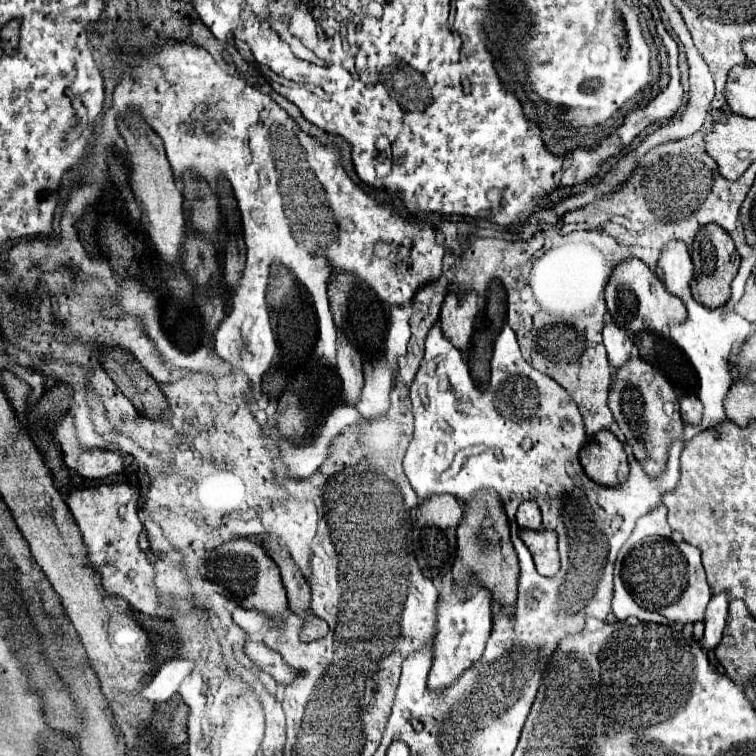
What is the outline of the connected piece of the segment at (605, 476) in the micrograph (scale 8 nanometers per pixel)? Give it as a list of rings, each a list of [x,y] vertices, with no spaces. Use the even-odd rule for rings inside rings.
[[[600,430],[580,450],[584,472],[600,484],[620,484],[628,476],[628,458],[622,442],[610,432]]]

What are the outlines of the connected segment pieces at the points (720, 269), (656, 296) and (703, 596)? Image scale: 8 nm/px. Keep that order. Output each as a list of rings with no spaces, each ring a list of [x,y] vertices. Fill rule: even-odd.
[[[706,224],[698,230],[692,246],[692,262],[694,262],[694,278],[692,278],[692,296],[696,302],[718,308],[726,304],[730,298],[730,282],[736,276],[736,270],[740,266],[740,254],[734,246],[732,236],[718,224]]]
[[[626,258],[624,262],[618,262],[612,270],[612,276],[604,290],[606,306],[612,316],[612,320],[618,326],[624,326],[624,330],[636,332],[636,330],[654,330],[654,332],[666,332],[666,328],[672,322],[686,320],[686,306],[684,302],[668,294],[664,282],[638,258]]]
[[[670,538],[634,548],[624,558],[622,580],[636,604],[646,606],[646,610],[656,610],[670,622],[680,624],[704,620],[704,610],[712,596],[700,562],[700,550],[688,542],[672,542]]]

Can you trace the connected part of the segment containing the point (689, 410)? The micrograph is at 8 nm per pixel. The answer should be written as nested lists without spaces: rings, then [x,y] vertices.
[[[682,394],[680,396],[680,414],[684,422],[698,424],[702,418],[702,402],[692,394]]]

